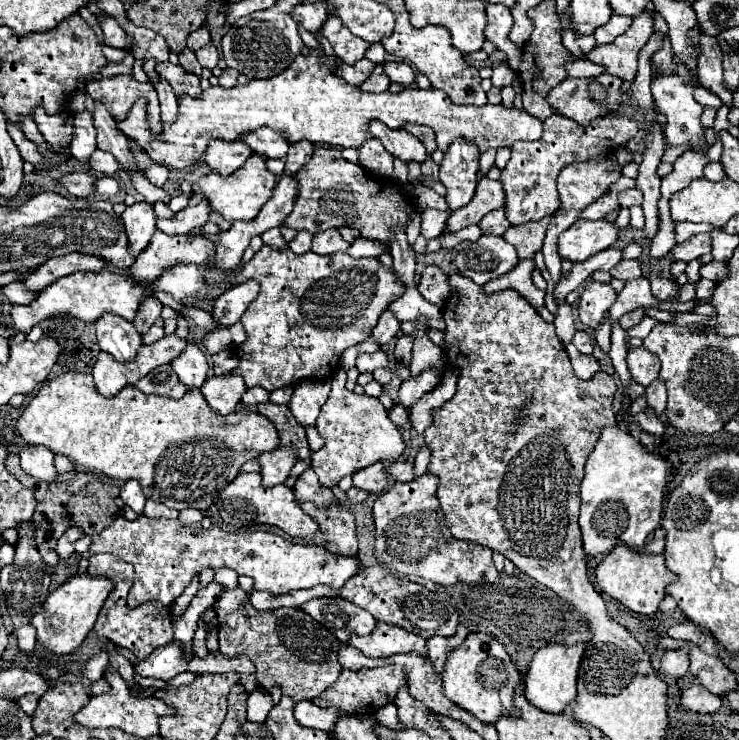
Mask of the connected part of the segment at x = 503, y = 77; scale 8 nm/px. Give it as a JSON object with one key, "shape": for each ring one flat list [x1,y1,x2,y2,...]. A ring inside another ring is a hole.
{"shape":[[499,62,493,66,493,76,491,76,491,82,493,86,497,88,503,88,503,86,511,86,513,80,515,80,515,70,507,64,507,62]]}

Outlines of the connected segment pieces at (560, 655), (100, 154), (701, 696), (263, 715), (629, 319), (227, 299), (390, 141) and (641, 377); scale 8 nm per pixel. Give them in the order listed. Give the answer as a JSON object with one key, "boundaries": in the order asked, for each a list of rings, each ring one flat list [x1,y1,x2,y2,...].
{"boundaries":[[[549,644,549,646,539,648,525,676,527,700,533,706,541,708,543,712,551,712,551,714,563,712,565,706,577,698,575,682,577,682,577,670,579,670,583,652,585,652,585,644]],[[95,150,91,156,91,168,97,174,105,174,105,176,115,176,115,172,119,172,119,166,115,166,115,158,111,158,107,152,103,150]],[[695,684,689,690,685,690,685,694,681,696,681,704,685,710,691,712,715,712,723,702,719,696,711,694,705,686]],[[255,690,249,694,249,706,247,706,247,720,251,722,265,722,269,712,273,708,271,694,267,690]],[[637,308,637,310,633,310,633,312,623,314,623,316,619,318,619,324,623,326,623,330,629,330,629,328,637,326,637,324,645,318,645,314,647,314,647,308]],[[247,280,247,282,239,284,239,286,229,288,227,292,223,292,215,300,215,304,213,304,213,318,223,328,233,326,235,322,241,320,243,312,257,298,257,294,259,294,259,286,257,286,255,280]],[[371,122,371,134,383,142,385,150,391,156,403,162,423,164,427,158,425,146,405,130,387,130,387,126,383,126,381,122]],[[633,348,627,354,627,366,633,380,641,386,649,386,659,374,659,358,651,354,647,348]]]}

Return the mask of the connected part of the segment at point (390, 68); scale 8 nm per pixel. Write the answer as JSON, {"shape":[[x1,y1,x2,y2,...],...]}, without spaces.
{"shape":[[385,62,383,66,385,66,391,82,399,82,403,86,411,86,415,82,415,72,409,64,405,64,405,62]]}

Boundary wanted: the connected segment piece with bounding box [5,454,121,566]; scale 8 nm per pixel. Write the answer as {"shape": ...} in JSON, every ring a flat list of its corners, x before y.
{"shape":[[9,454,5,460,7,470,27,488,33,490,37,498,37,510,35,510,35,522,39,522,37,534,41,534,39,540,39,553,44,562,50,566,57,566,60,558,55,551,55,547,63,532,69,526,79,526,83,528,85,534,97,534,103,528,107,528,115,518,121,516,121,508,115,504,115,498,119,496,119,486,113,480,99,478,93,472,75,472,75,474,57,474,57,480,47,484,43,480,35,480,29,474,25,474,19,466,19,456]]}

